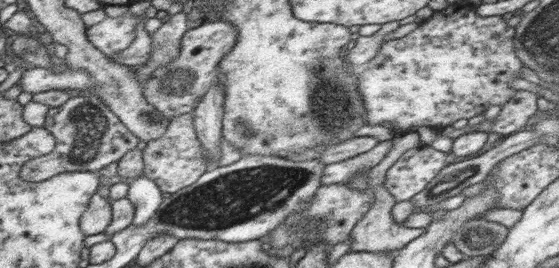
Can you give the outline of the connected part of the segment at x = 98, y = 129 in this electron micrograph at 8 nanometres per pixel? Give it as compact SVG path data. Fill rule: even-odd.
M81 93L77 97L66 97L62 106L50 108L43 127L55 138L52 153L29 160L20 170L20 178L25 182L44 182L52 176L64 172L92 172L118 162L129 150L136 149L140 139L100 100L91 93Z

